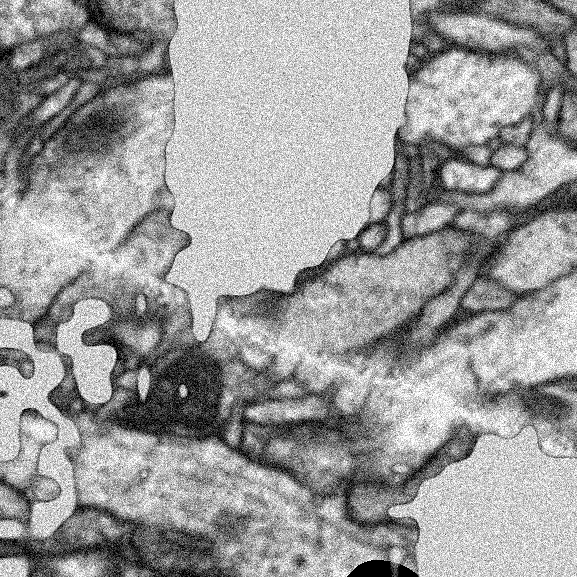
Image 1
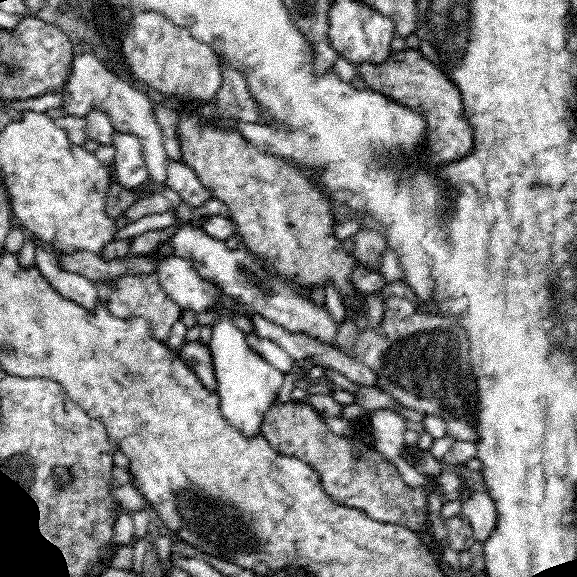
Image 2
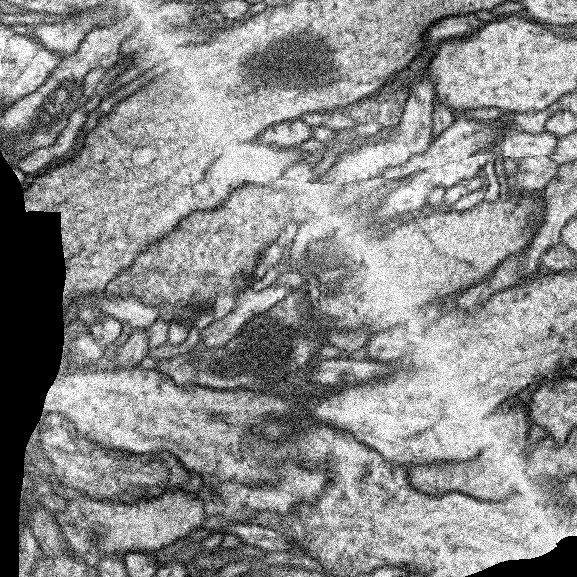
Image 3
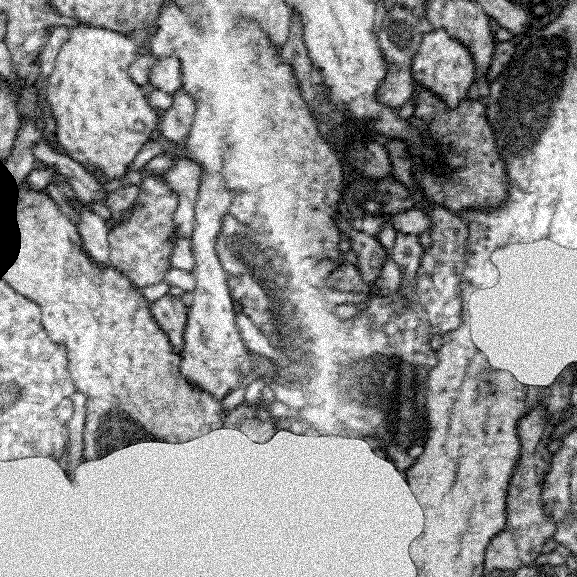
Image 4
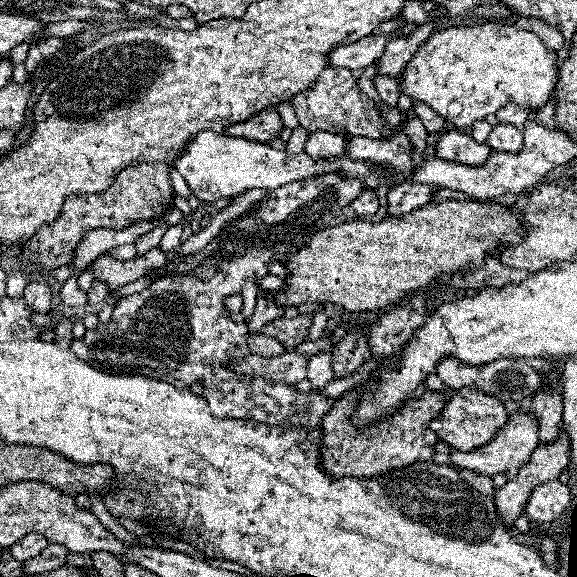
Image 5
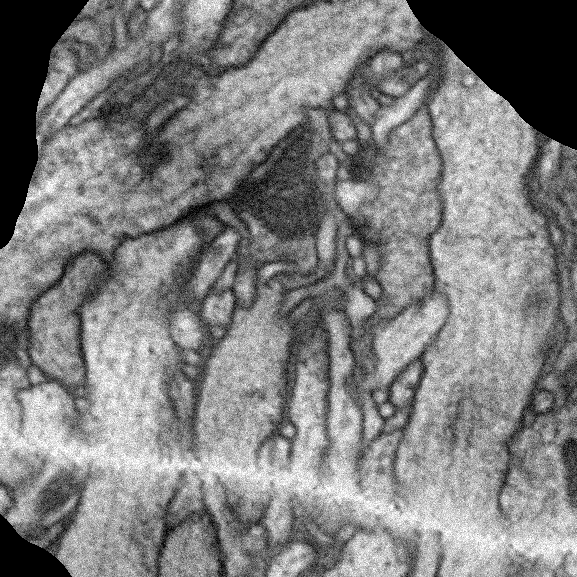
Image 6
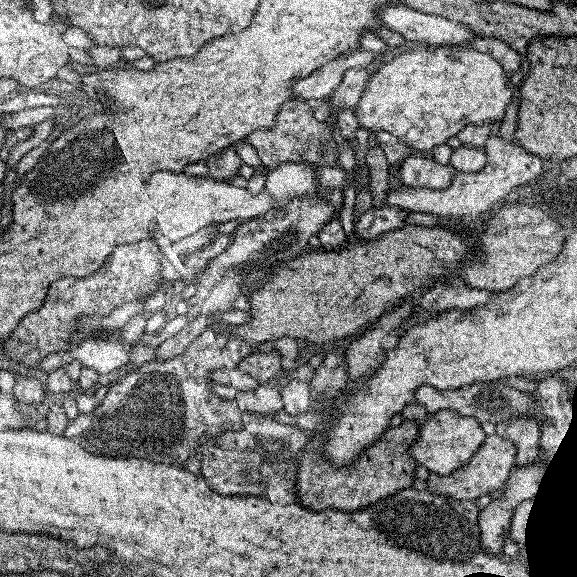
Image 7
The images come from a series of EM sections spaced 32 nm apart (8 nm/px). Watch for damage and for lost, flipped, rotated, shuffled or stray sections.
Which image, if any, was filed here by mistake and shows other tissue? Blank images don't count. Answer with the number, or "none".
none

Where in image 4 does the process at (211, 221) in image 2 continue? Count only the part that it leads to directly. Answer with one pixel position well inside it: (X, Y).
(244, 209)

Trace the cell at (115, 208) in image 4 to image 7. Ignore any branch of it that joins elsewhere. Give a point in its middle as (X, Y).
(348, 126)

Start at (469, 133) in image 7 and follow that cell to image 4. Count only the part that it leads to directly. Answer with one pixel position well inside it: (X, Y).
(139, 72)

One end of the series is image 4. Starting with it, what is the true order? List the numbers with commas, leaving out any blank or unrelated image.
4, 5, 7, 2, 1, 6, 3

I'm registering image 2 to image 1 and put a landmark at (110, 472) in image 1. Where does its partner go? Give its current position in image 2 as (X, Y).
(529, 410)

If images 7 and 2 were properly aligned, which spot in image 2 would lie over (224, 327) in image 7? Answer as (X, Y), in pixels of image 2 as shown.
(343, 296)

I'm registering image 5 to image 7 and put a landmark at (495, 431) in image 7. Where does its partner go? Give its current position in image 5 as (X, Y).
(516, 411)

